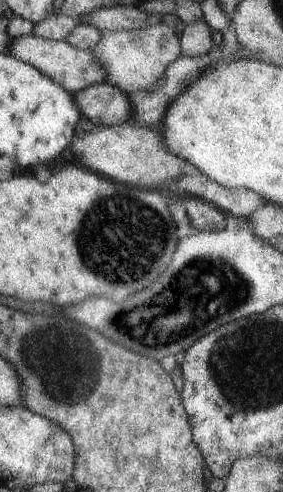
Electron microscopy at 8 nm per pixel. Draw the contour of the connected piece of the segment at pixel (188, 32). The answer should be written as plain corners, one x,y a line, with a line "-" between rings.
203,18
200,20
190,20
190,24
186,24
184,29
179,32
180,47
183,56
194,57
208,54
214,47
212,43
212,29
208,22

